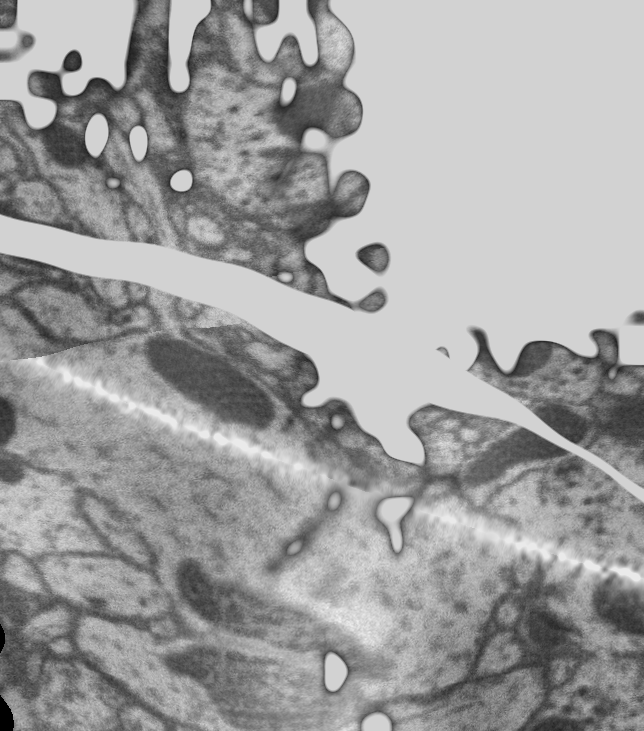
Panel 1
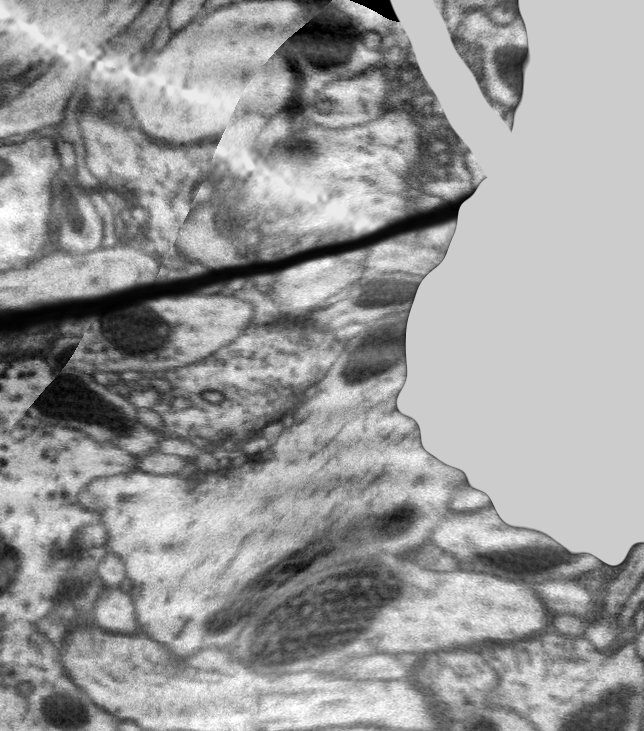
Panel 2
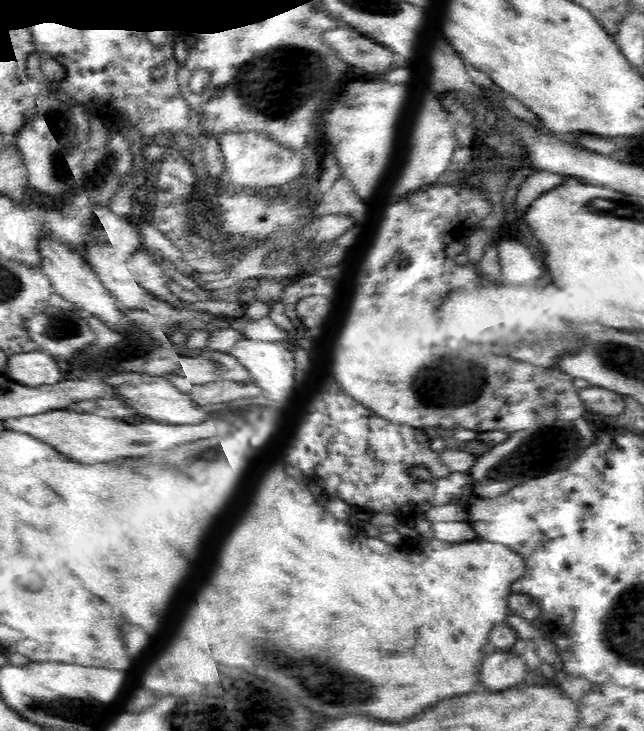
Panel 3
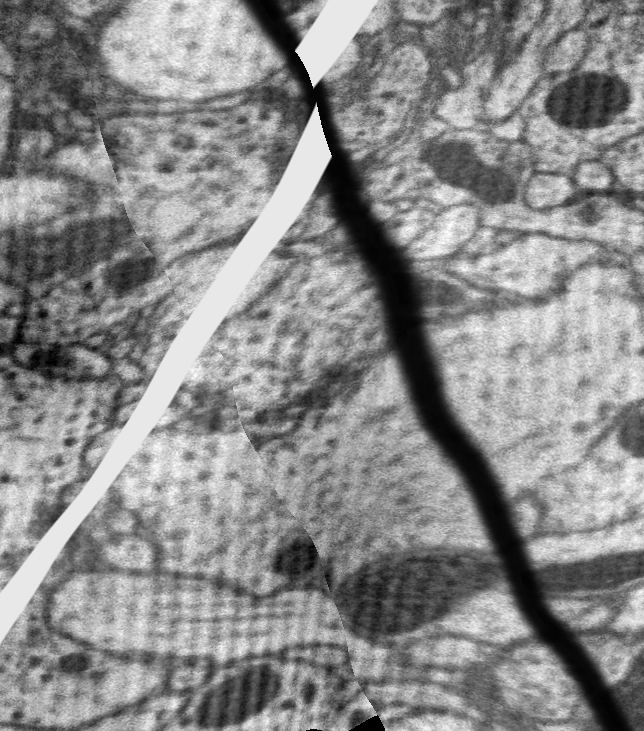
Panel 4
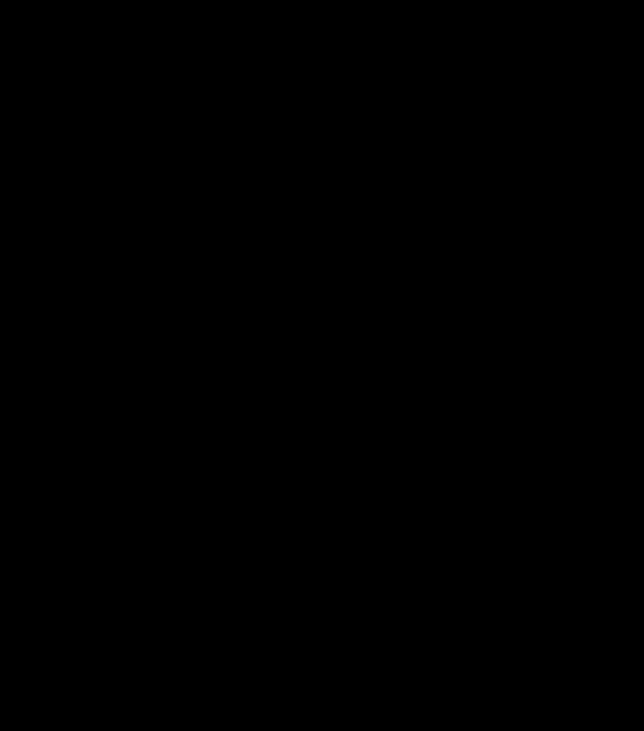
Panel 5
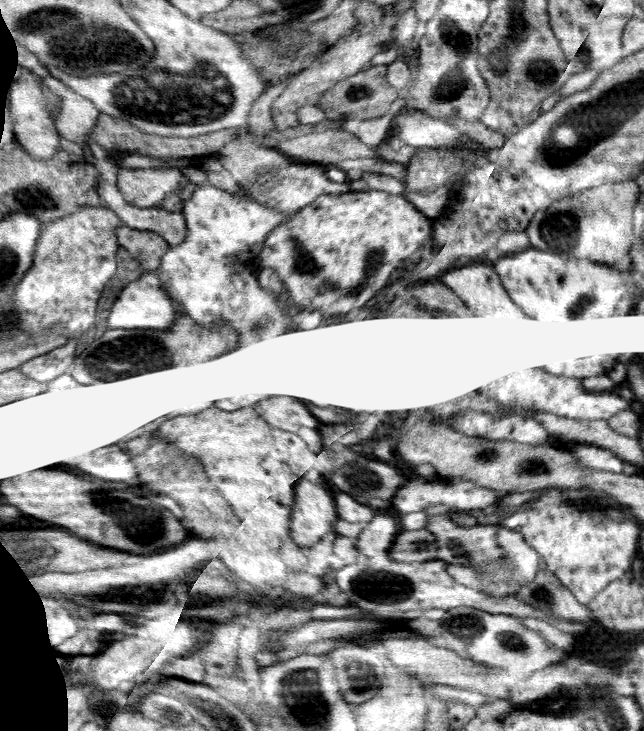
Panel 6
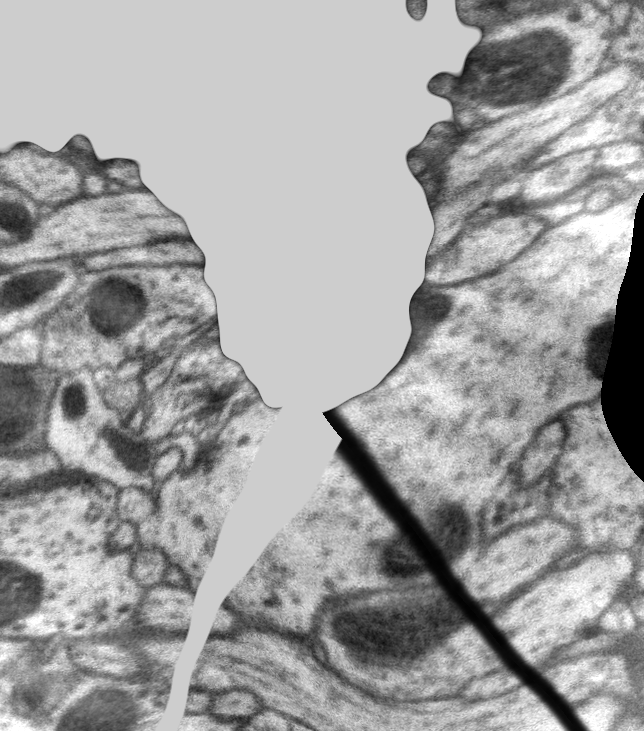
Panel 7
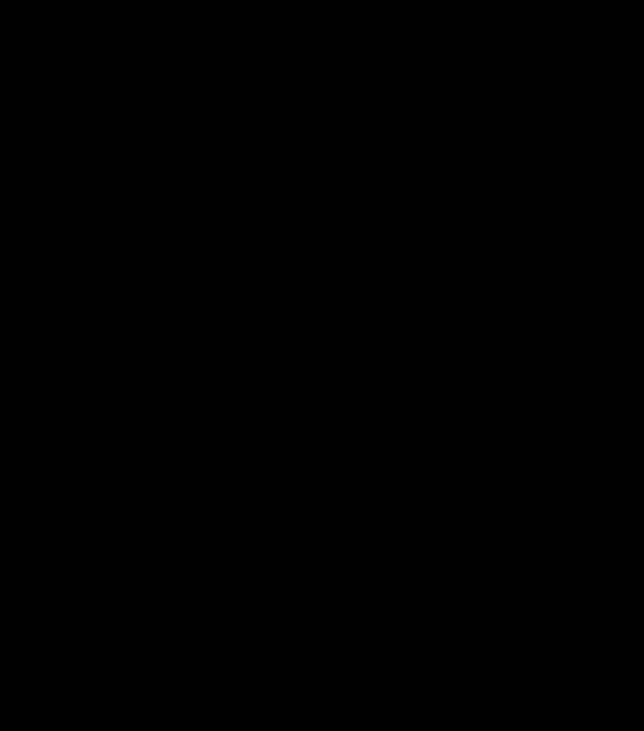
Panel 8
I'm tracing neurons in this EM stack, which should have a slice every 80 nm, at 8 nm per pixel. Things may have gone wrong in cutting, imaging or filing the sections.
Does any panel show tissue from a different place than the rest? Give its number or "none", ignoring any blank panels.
6

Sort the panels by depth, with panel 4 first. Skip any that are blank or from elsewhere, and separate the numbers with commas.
4, 3, 2, 1, 7

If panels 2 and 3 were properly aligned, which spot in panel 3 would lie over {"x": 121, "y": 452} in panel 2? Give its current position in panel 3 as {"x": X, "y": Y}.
{"x": 482, "y": 517}

